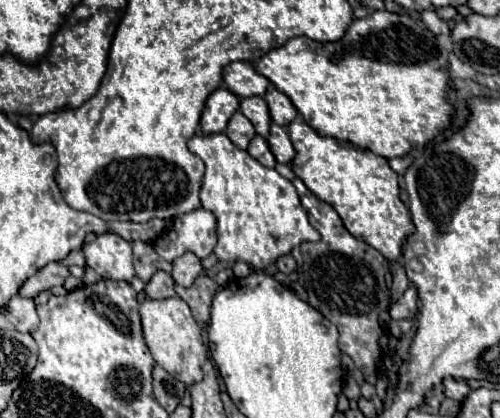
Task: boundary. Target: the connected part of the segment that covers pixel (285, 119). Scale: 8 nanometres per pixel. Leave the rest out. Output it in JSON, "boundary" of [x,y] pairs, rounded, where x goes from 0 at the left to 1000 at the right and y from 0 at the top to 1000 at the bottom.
{"boundary":[[[538,208],[534,227],[530,227],[530,242],[538,251],[538,270],[542,270],[542,285],[546,294],[562,299],[562,304],[574,304],[590,280],[594,280],[594,261],[590,251],[582,246],[582,237],[562,222],[558,213],[550,208]]]}

